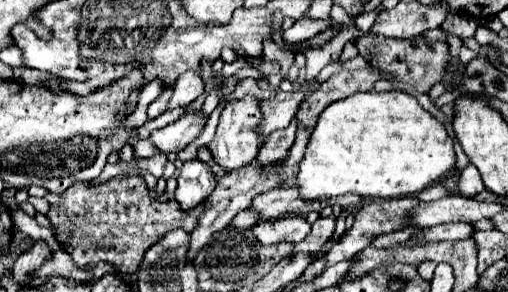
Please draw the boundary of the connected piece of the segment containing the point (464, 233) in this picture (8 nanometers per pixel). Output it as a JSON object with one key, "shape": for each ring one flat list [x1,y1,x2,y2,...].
{"shape":[[444,223,430,229,424,229,418,241,456,241,456,239,468,239,472,237,476,229,472,223]]}

